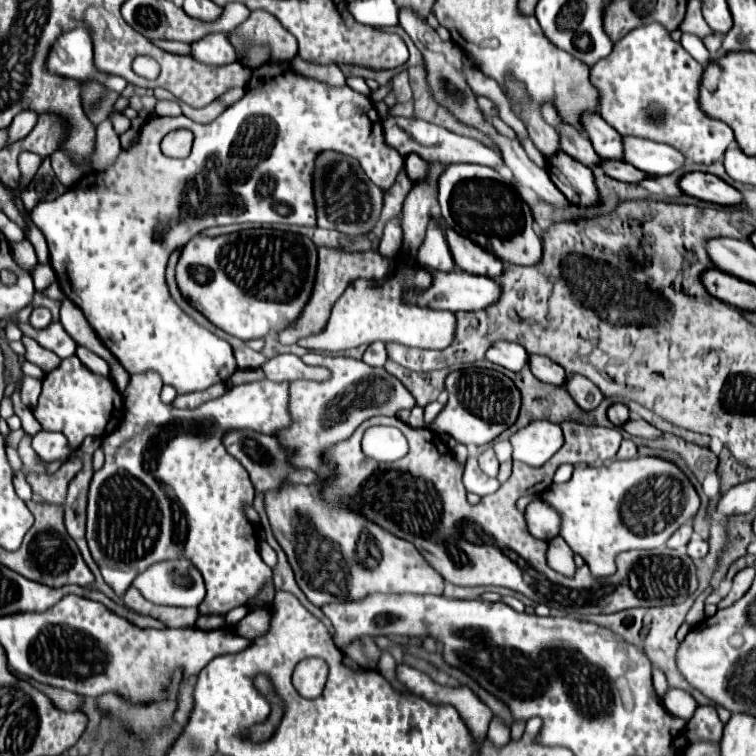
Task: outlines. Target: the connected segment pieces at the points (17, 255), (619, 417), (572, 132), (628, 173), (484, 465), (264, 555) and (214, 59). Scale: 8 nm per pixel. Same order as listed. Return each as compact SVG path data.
M23 240L23 242L17 242L17 244L11 244L11 250L13 250L13 258L15 258L15 262L17 262L23 270L31 270L31 268L37 264L35 248L31 246L29 240Z
M617 402L617 404L611 404L609 410L607 410L607 418L609 418L615 426L619 426L625 416L629 416L629 410L627 410L625 404L619 404L619 402Z
M563 122L559 128L559 134L561 134L561 142L559 142L561 150L567 152L569 156L573 156L575 160L579 160L591 168L601 160L597 156L597 152L593 150L593 146L589 146L589 138L585 138L581 134L581 130L577 130L575 126Z
M603 158L603 160L597 164L597 168L601 168L607 176L611 176L611 178L615 178L615 180L621 180L621 182L631 182L631 184L635 184L635 182L647 178L645 172L641 172L641 170L637 170L637 168L633 168L633 166L629 166L629 164L623 162L623 160L605 160L605 158Z
M487 448L481 458L479 458L479 466L481 470L487 474L487 476L497 476L497 470L499 470L499 460L493 452L493 448Z
M259 540L259 554L261 554L261 560L267 564L267 566L275 566L277 564L277 556L273 552L273 548L265 542L265 540Z
M211 32L193 42L193 58L211 66L223 66L237 60L235 48L229 44L227 32Z

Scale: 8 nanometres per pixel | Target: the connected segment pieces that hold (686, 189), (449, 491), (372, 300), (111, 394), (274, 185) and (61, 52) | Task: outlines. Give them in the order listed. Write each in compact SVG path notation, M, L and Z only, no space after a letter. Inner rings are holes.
M687 172L679 180L679 188L687 196L721 204L721 206L733 206L743 200L733 186L729 186L727 182L723 182L713 174L703 174L703 172Z
M379 416L377 420L379 424L403 428L409 438L407 456L389 464L365 456L361 450L361 436L371 426L371 420L365 420L349 440L331 448L335 470L327 492L331 498L341 500L341 504L349 504L353 510L363 512L391 534L413 542L447 582L457 586L503 586L563 614L613 614L637 606L681 604L697 590L695 564L683 548L669 550L663 546L657 550L621 552L613 576L597 580L585 564L583 568L577 568L573 578L565 578L547 566L547 542L535 542L535 538L527 534L525 518L517 510L517 500L525 494L537 494L539 486L551 486L553 474L561 464L581 462L593 466L597 462L613 460L623 440L617 428L561 422L565 446L549 462L541 468L513 462L511 478L501 484L497 492L483 496L481 502L473 506L465 498L467 492L461 482L463 466L459 466L437 432L429 428L411 428L399 418Z
M397 256L395 270L385 278L383 286L369 282L369 280L355 280L349 284L349 288L343 292L343 296L335 302L331 316L325 324L325 328L317 334L301 338L297 344L307 350L349 350L357 348L361 344L373 344L377 340L381 342L399 342L405 346L415 348L433 348L443 350L453 342L455 334L455 314L447 310L431 310L431 308L419 308L415 304L405 304L401 300L401 294L405 288L421 288L425 290L431 286L431 274L427 274L423 268L413 268L415 262L405 260L405 256Z
M77 356L65 358L55 370L45 374L43 392L39 396L37 406L33 408L33 416L49 432L63 432L77 450L85 436L103 436L109 430L116 430L123 420L124 400L109 376L93 374L87 366L81 364Z
M267 62L253 68L245 96L211 124L203 126L187 116L147 118L139 140L123 148L117 160L103 172L89 172L59 198L37 204L35 226L47 240L49 262L63 294L83 310L91 328L121 366L129 374L157 370L163 382L173 386L177 394L201 392L217 382L227 382L237 370L237 362L229 342L213 336L173 302L165 284L169 254L211 226L237 222L315 226L313 170L317 154L325 150L355 158L373 184L389 190L403 168L403 156L385 142L381 126L381 116L369 96L349 86L327 86L315 78L305 78L285 62ZM179 128L193 132L193 150L183 160L167 158L159 142L167 132Z
M75 28L71 32L61 34L49 52L47 70L57 72L59 76L75 78L79 82L97 80L101 86L109 90L123 92L123 88L127 86L123 78L101 74L95 68L95 64L91 62L91 44L93 42L85 28Z

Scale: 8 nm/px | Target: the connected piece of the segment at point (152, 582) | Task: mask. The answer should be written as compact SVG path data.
M167 560L141 572L133 586L153 604L199 606L205 598L201 572L189 560Z

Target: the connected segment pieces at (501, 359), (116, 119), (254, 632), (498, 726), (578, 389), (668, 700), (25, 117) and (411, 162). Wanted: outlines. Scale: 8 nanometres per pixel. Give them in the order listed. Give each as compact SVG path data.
M501 340L501 342L495 342L495 344L487 350L485 358L487 358L489 362L493 362L493 364L499 364L499 366L503 366L503 368L507 368L507 370L517 372L517 370L521 370L523 366L527 366L529 354L527 354L527 350L525 350L523 346L519 346L517 342Z
M121 112L110 114L109 118L113 124L115 131L120 135L131 127L131 120Z
M257 608L257 610L251 610L251 612L235 626L235 632L237 632L239 636L245 636L247 640L253 640L253 638L265 634L265 630L269 628L269 622L271 622L271 612L265 610L265 608Z
M493 716L491 724L489 724L487 736L491 738L491 742L493 742L495 746L505 746L505 744L511 740L511 728L505 726L499 716Z
M581 374L569 376L565 382L565 388L571 394L571 398L577 402L577 406L583 410L593 410L603 400L601 390L589 378L585 378Z
M669 688L669 692L665 694L665 700L663 700L665 708L677 716L677 718L683 718L683 720L689 720L697 708L697 702L693 700L693 696L689 692L683 692L683 690L673 690Z
M23 110L21 114L17 114L13 118L11 126L9 126L9 142L7 142L7 146L21 140L23 136L27 136L33 130L33 126L37 124L37 118L39 118L39 114L35 110Z
M419 154L405 156L405 172L413 184L429 178L429 164Z

